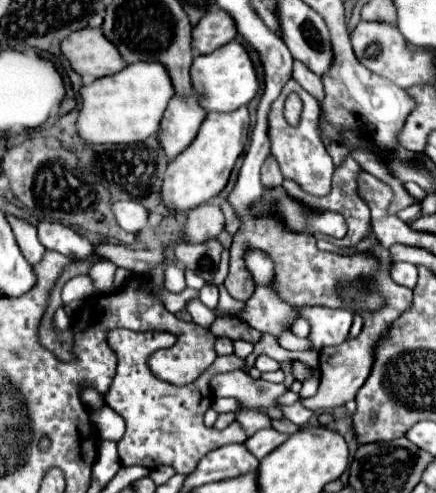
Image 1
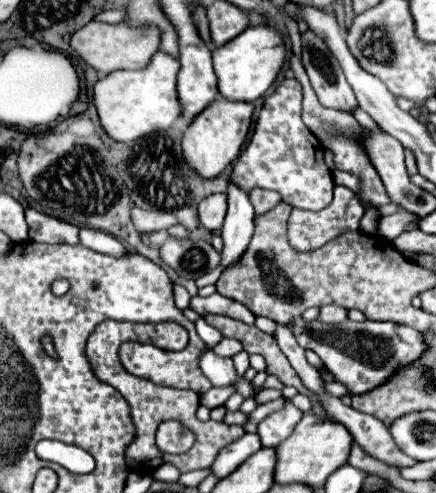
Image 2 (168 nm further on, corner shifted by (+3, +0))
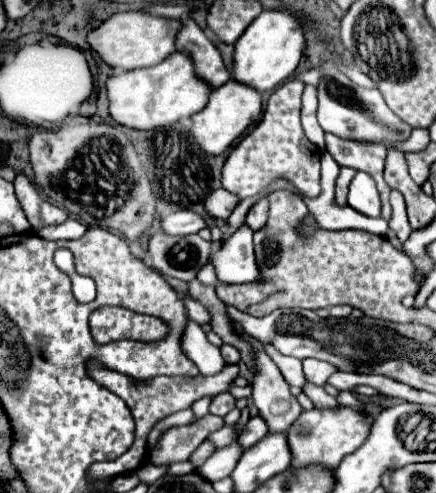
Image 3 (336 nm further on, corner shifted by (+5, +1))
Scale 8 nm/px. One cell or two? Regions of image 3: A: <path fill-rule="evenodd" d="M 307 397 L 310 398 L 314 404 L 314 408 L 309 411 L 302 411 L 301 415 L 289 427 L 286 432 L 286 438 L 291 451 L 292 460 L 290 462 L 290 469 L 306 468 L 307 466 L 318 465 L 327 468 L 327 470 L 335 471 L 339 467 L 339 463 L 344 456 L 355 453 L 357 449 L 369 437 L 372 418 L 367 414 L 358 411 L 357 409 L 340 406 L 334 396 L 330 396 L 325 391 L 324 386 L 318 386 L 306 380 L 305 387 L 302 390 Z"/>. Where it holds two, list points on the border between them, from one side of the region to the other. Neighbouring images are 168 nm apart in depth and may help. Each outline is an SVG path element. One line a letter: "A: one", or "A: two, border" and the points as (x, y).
A: two, border (314, 407), (327, 408), (339, 407)

